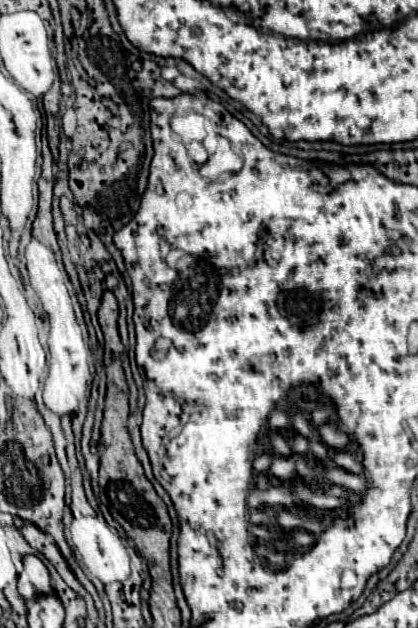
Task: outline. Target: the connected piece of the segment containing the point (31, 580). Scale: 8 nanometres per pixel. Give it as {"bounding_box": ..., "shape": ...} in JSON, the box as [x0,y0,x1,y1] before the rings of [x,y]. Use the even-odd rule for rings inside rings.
{"bounding_box":[17,556,53,600],"shape":[[[25,556],[23,566],[25,568],[19,574],[17,582],[17,590],[23,600],[35,600],[37,596],[47,596],[53,592],[49,570],[37,556]]]}

